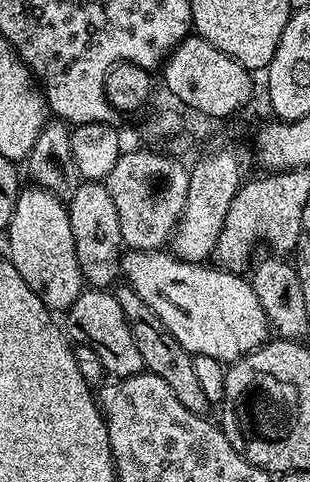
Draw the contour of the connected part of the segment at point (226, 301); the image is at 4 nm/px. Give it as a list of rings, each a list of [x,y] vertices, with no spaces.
[[[130,250],[120,260],[121,275],[136,290],[136,294],[144,298],[144,302],[158,315],[160,322],[164,322],[164,326],[173,334],[176,342],[184,346],[186,352],[194,356],[211,356],[223,362],[240,360],[246,353],[254,352],[267,343],[268,325],[264,306],[260,306],[260,298],[256,298],[253,283],[245,275],[227,272],[217,266],[206,267],[210,266],[183,264],[164,250]]]

